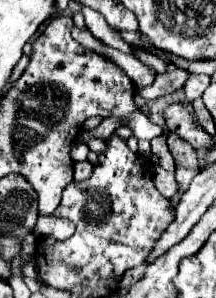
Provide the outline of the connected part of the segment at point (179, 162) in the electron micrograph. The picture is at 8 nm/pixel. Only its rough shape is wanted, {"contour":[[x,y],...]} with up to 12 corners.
{"contour":[[168,134],[168,148],[176,160],[178,204],[190,180],[198,174],[196,150],[180,136]]}

